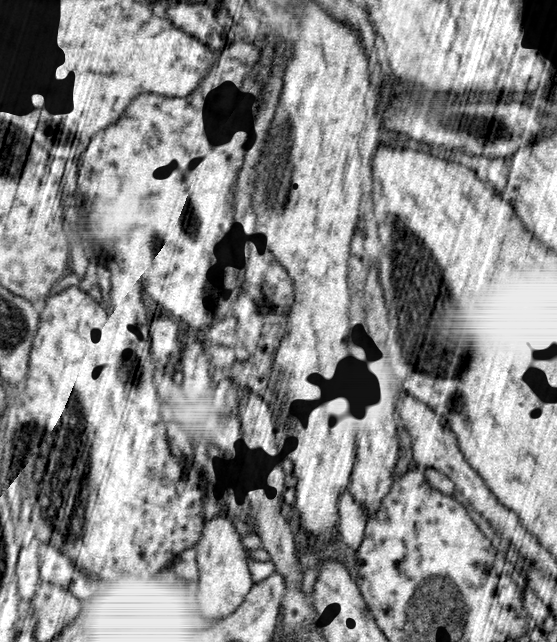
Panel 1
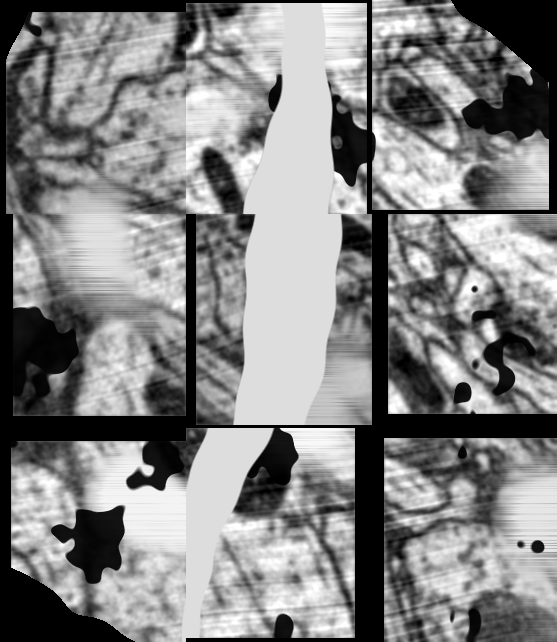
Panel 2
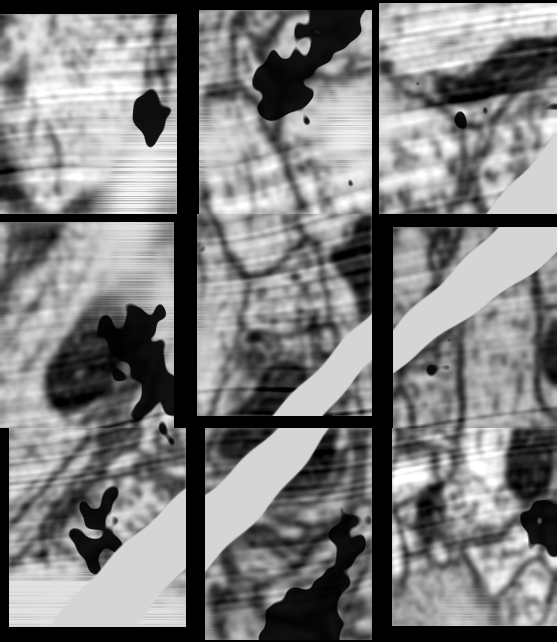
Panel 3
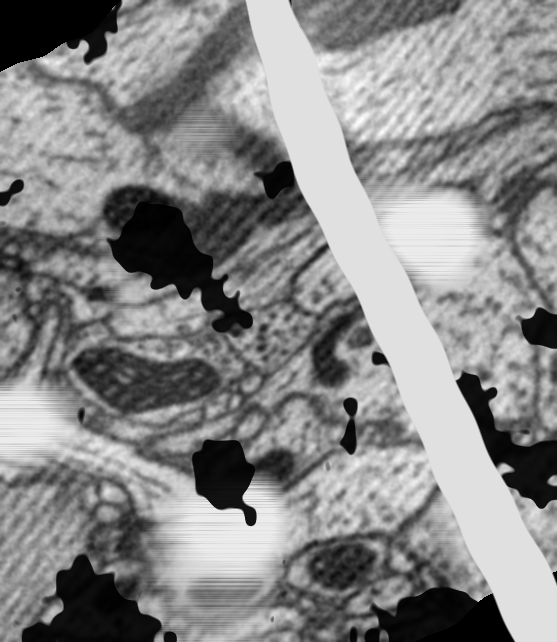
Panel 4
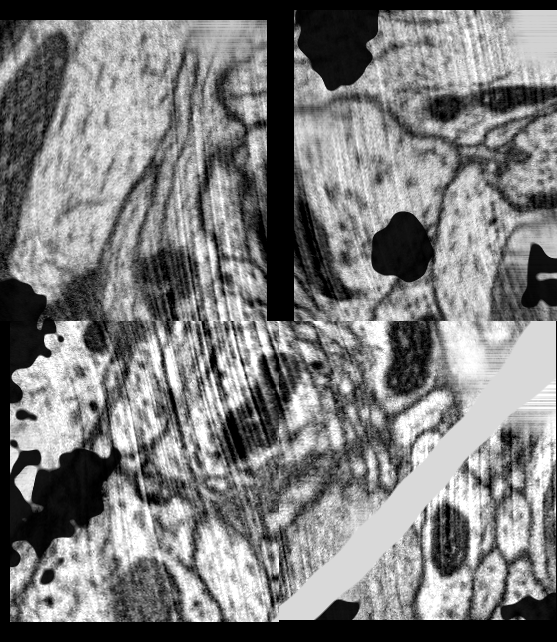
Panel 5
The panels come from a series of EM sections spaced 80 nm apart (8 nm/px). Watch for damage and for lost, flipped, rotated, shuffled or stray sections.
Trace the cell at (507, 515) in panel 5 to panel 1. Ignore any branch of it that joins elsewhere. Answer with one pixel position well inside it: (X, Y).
(29, 579)

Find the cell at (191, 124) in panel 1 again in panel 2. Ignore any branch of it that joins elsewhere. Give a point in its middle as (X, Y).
(188, 136)

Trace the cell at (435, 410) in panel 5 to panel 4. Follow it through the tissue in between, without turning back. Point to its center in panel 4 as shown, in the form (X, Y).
(162, 491)

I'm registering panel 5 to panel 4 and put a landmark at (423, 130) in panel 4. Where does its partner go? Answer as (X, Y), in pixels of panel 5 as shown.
(144, 145)

